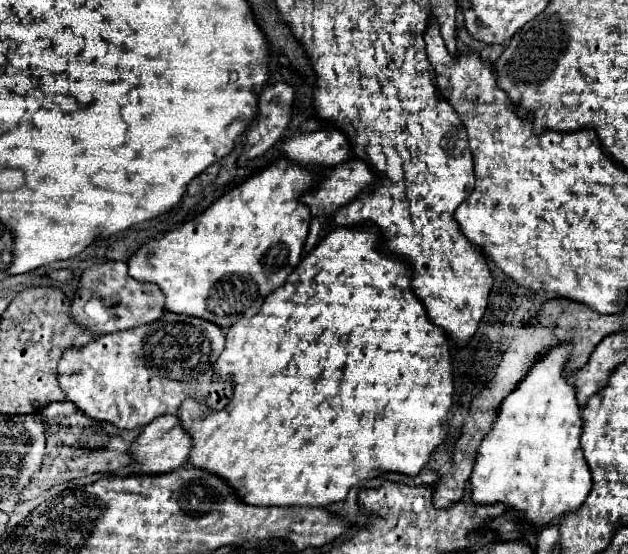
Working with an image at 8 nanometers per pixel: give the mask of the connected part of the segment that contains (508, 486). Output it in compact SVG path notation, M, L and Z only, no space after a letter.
M555 344L555 348L549 348L537 364L531 364L529 372L525 374L525 380L501 402L501 408L497 410L493 428L481 442L481 448L477 452L477 462L471 474L471 500L477 504L493 504L503 502L513 510L519 510L521 520L541 530L543 526L551 524L555 518L563 516L565 512L577 510L589 490L591 490L591 472L583 458L579 438L583 432L583 418L581 418L581 406L577 404L577 392L575 384L569 382L569 374L565 372L565 364L571 356L573 344Z

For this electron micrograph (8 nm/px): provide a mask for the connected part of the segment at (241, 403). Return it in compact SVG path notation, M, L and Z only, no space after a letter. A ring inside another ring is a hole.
M333 228L329 230L317 246L303 256L301 264L293 270L293 276L277 288L277 292L269 294L269 300L261 306L261 312L253 318L239 318L227 332L225 350L215 362L217 374L227 378L231 376L235 382L235 392L229 404L215 412L207 404L187 398L181 404L179 418L183 426L189 430L193 438L193 450L189 454L189 462L197 468L205 468L209 472L219 474L233 486L239 496L255 506L329 506L333 502L345 500L351 486L365 478L373 478L381 472L403 472L409 476L417 476L421 468L427 464L429 454L447 438L447 414L453 404L453 360L449 338L441 326L435 326L421 300L413 294L409 286L409 264L405 260L397 260L393 256L385 256L377 252L377 228Z

